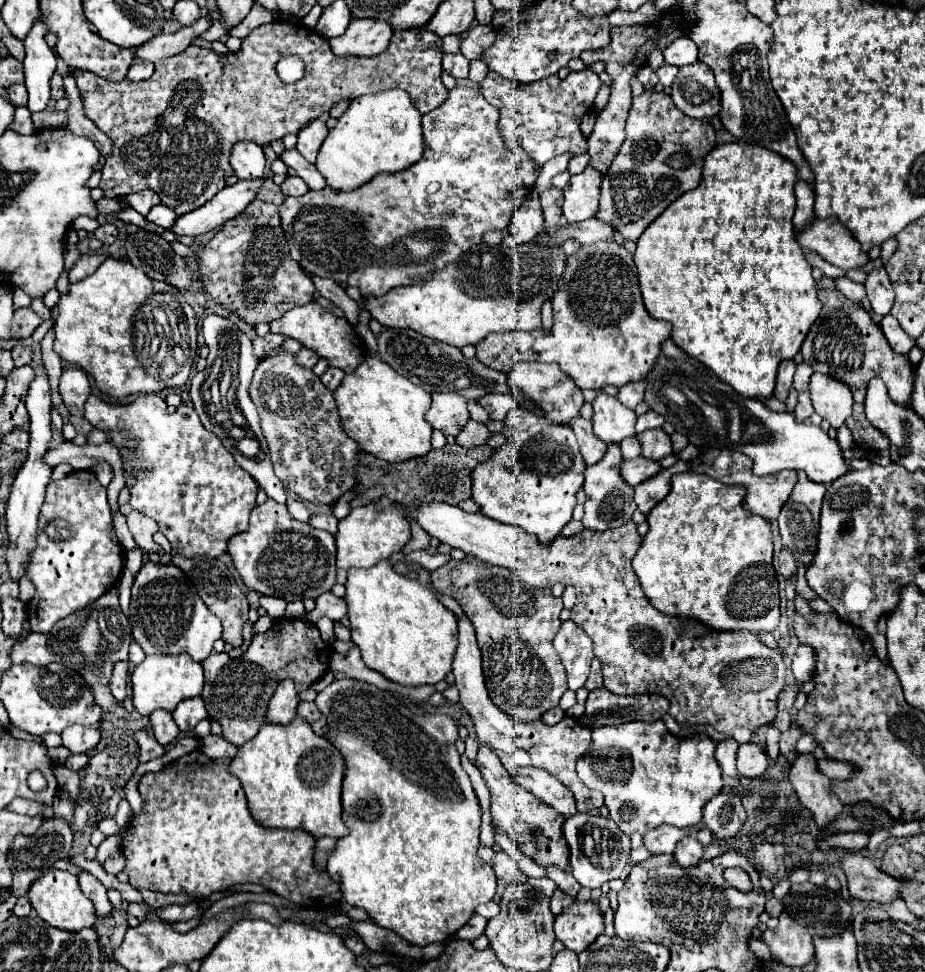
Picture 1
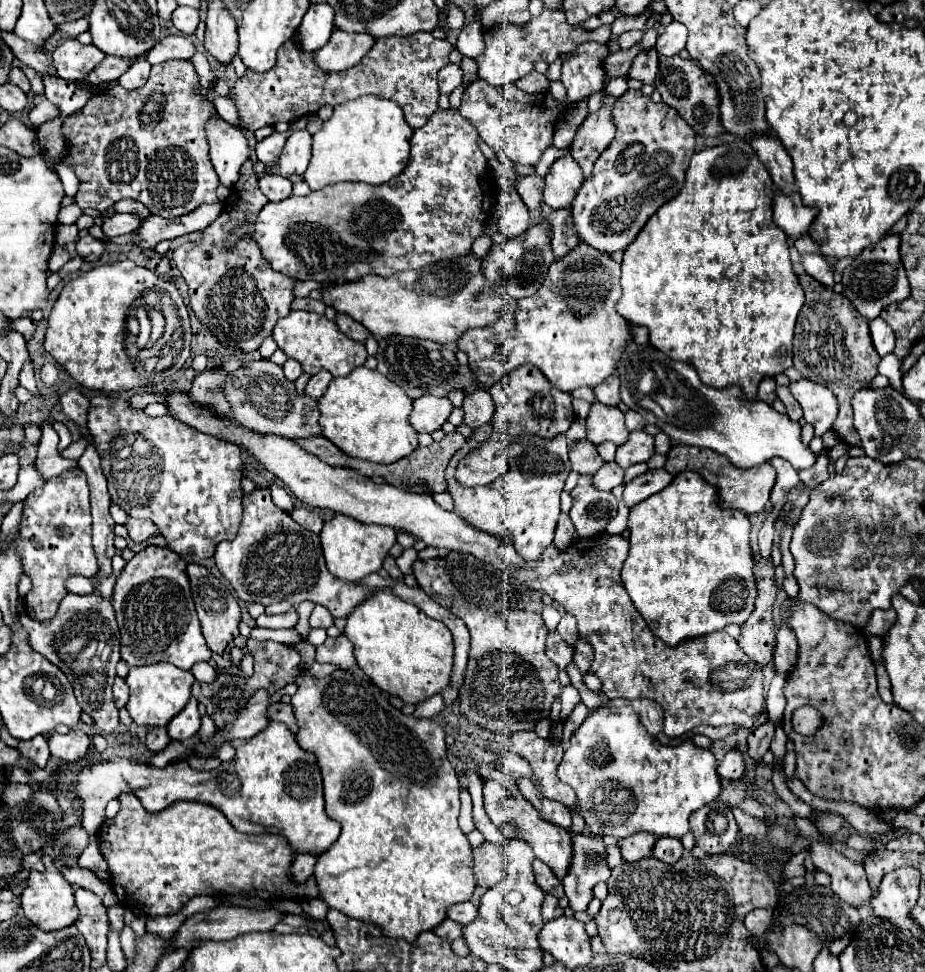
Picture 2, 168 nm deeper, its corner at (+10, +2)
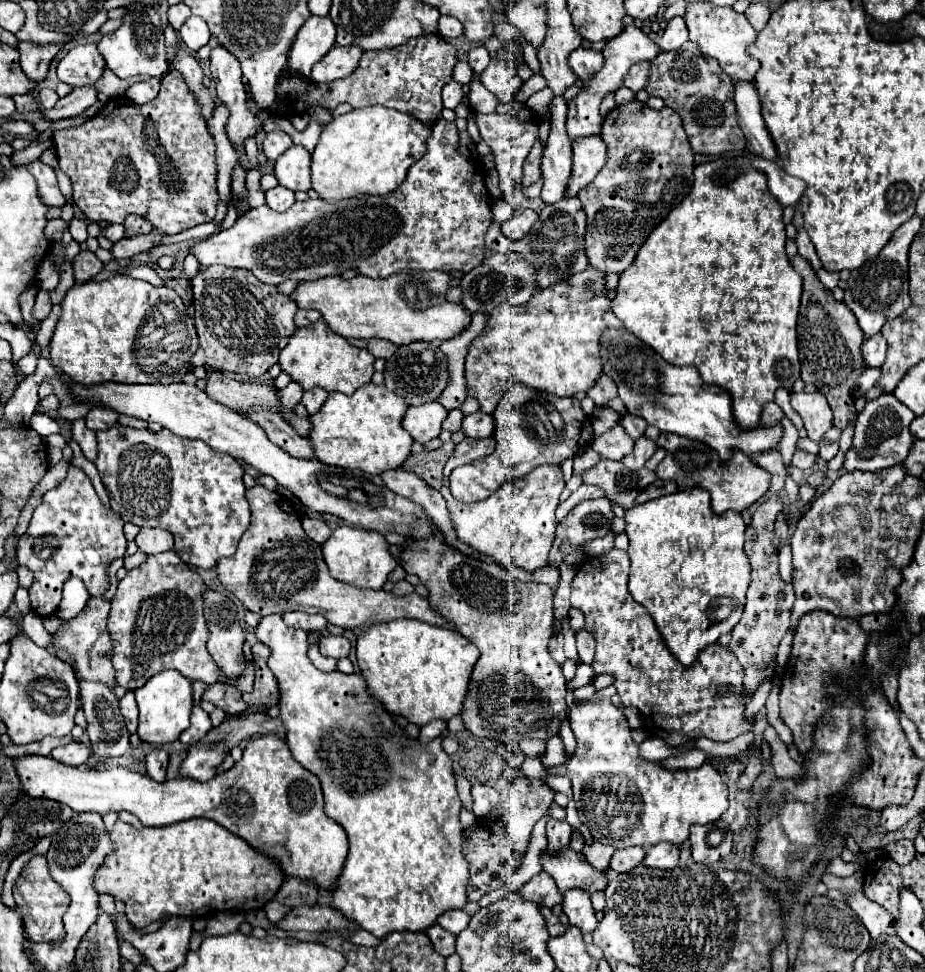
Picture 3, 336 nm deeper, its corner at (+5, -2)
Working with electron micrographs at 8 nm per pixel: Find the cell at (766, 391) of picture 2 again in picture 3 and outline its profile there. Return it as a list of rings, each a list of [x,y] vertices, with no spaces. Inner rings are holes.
[[[767,402],[767,406],[763,406],[763,412],[761,412],[761,422],[763,426],[771,426],[775,422],[781,422],[783,418],[783,410],[779,410],[779,406],[775,402]]]

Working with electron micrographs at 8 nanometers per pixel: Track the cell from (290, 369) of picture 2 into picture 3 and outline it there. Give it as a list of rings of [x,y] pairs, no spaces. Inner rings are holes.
[[[291,382],[287,388],[283,388],[281,390],[281,402],[283,402],[283,406],[285,408],[295,408],[295,404],[301,400],[301,396],[303,396],[303,388],[301,388],[301,384],[299,382]]]

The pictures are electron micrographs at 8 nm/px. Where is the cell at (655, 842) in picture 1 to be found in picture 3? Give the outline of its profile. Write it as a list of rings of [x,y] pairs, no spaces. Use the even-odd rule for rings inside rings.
[[[631,846],[631,848],[623,848],[623,850],[615,850],[613,860],[611,860],[611,868],[615,872],[627,872],[633,870],[635,866],[639,866],[645,858],[645,848],[643,846]]]

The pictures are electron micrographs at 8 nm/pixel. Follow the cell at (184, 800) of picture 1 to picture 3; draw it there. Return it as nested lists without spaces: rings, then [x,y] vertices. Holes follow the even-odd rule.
[[[189,818],[163,828],[115,824],[109,838],[115,850],[97,870],[95,890],[125,902],[127,918],[135,928],[171,916],[199,918],[207,912],[263,908],[285,880],[275,860],[207,818]]]

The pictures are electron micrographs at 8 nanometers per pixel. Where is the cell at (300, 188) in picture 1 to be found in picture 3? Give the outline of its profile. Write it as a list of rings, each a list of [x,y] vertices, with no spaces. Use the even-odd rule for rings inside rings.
[[[275,186],[275,188],[265,192],[265,198],[267,198],[267,206],[271,210],[285,212],[295,202],[295,192],[291,192],[291,190],[283,188],[283,186]]]

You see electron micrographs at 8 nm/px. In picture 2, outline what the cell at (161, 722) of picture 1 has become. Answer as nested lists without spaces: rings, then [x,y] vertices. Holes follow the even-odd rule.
[[[150,728],[148,736],[146,736],[146,748],[154,754],[162,752],[170,742],[170,736],[166,732],[166,728]]]

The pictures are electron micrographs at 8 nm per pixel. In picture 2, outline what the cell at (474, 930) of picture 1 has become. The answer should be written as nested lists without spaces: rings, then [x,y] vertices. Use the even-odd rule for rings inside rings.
[[[446,918],[442,924],[438,924],[438,926],[434,928],[434,934],[438,934],[440,938],[446,938],[446,940],[452,942],[452,940],[456,940],[456,938],[462,936],[462,924]]]

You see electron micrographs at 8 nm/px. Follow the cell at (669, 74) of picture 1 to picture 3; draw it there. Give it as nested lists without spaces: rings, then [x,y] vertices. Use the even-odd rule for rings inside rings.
[[[639,62],[639,64],[631,66],[629,74],[623,80],[623,86],[631,88],[633,92],[645,88],[649,82],[649,68],[651,68],[651,62]]]

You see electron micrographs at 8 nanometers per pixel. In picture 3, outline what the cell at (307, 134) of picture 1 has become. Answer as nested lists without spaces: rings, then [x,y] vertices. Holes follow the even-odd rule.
[[[291,146],[275,162],[275,176],[281,186],[297,192],[311,188],[311,154],[305,146]]]

